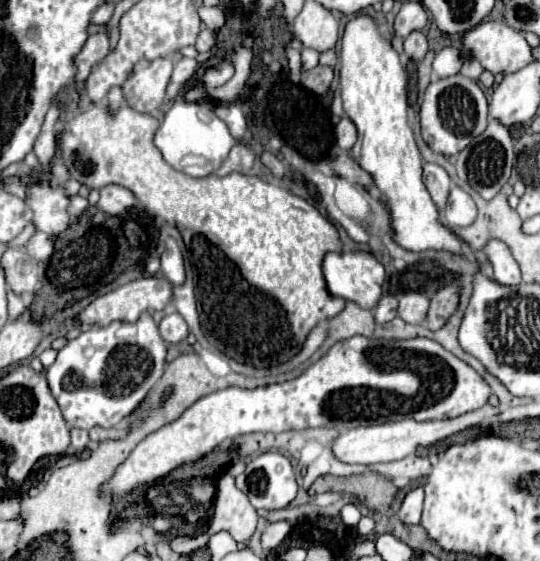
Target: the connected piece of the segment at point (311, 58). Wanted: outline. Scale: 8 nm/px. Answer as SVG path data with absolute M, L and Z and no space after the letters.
M303 49L301 51L301 63L303 63L303 69L317 67L319 65L319 53L311 51L311 49Z

